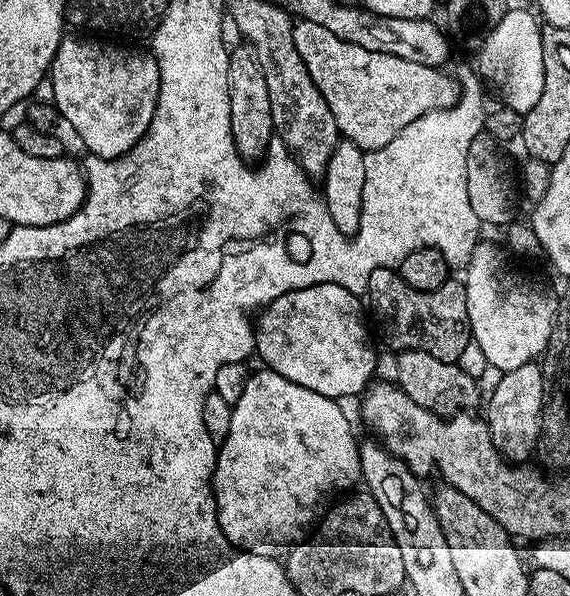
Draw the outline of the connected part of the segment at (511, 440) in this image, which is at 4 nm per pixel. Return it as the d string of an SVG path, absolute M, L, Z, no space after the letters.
M538 362L517 365L517 369L498 376L485 418L493 437L493 445L508 461L527 461L532 458L539 442L539 417L543 414L543 368Z

